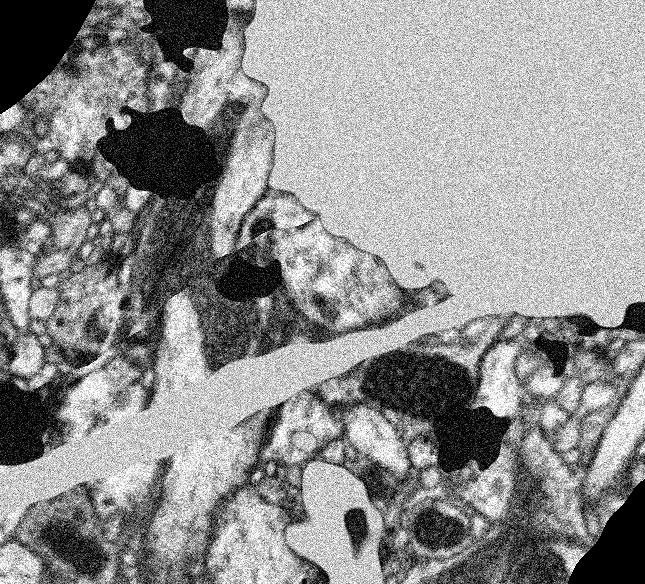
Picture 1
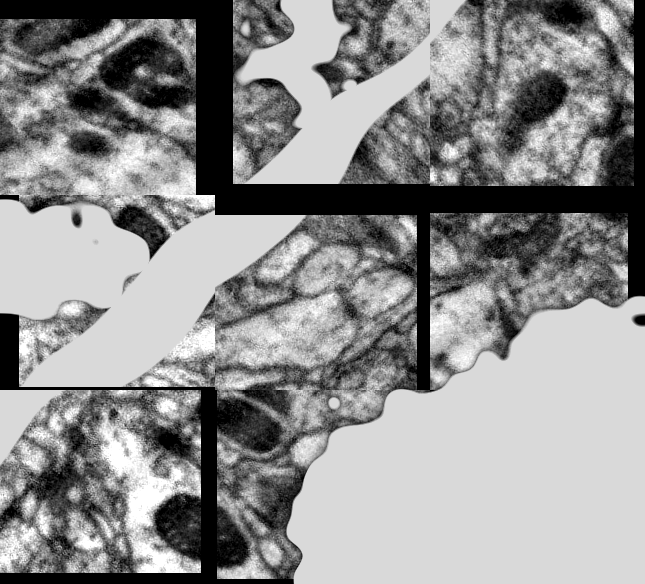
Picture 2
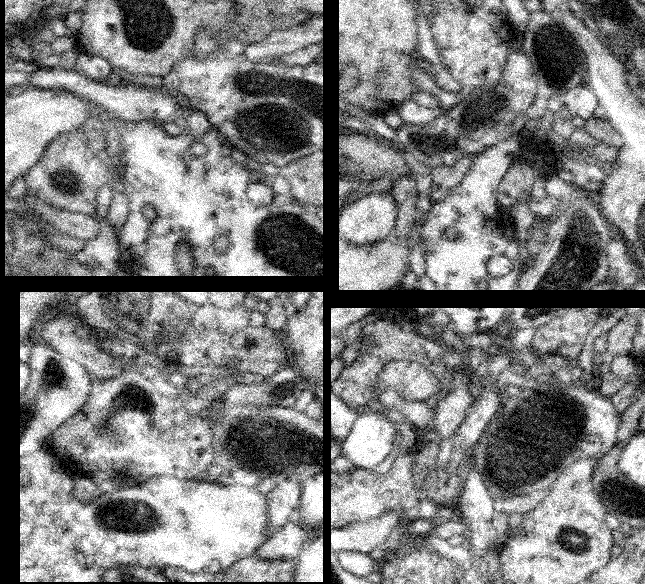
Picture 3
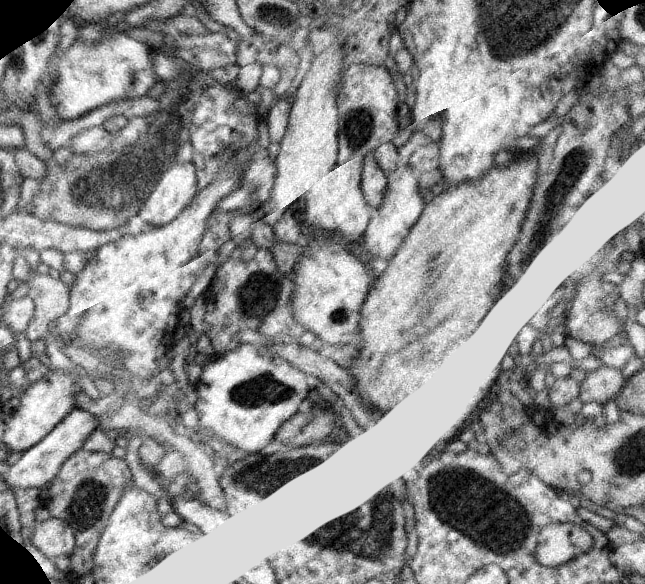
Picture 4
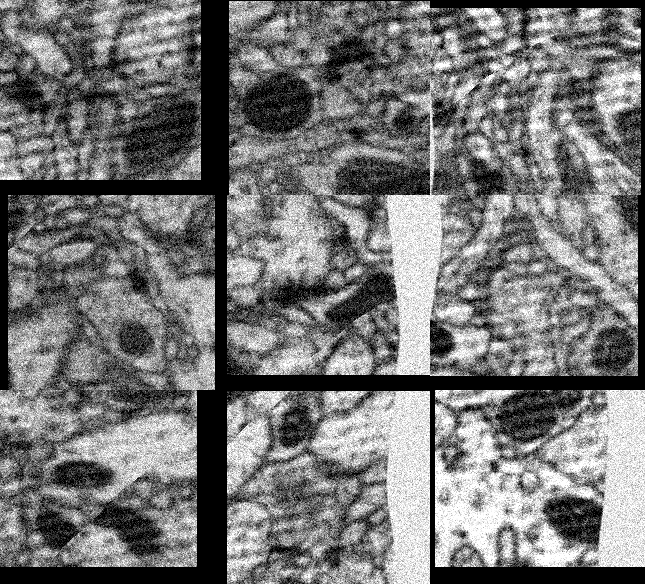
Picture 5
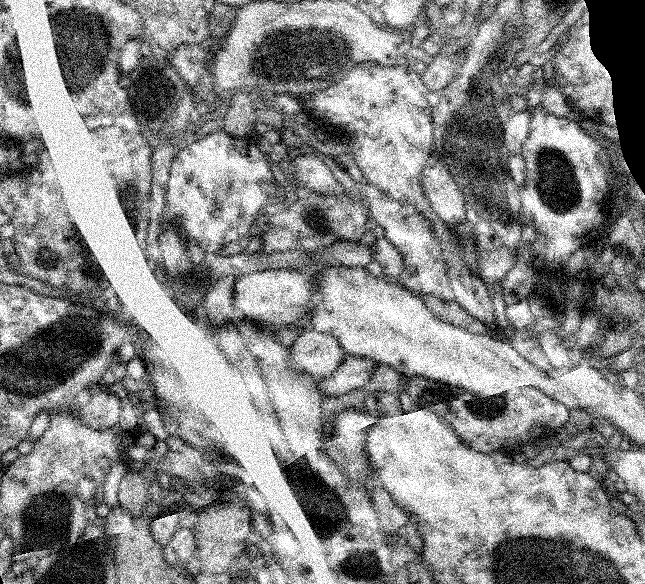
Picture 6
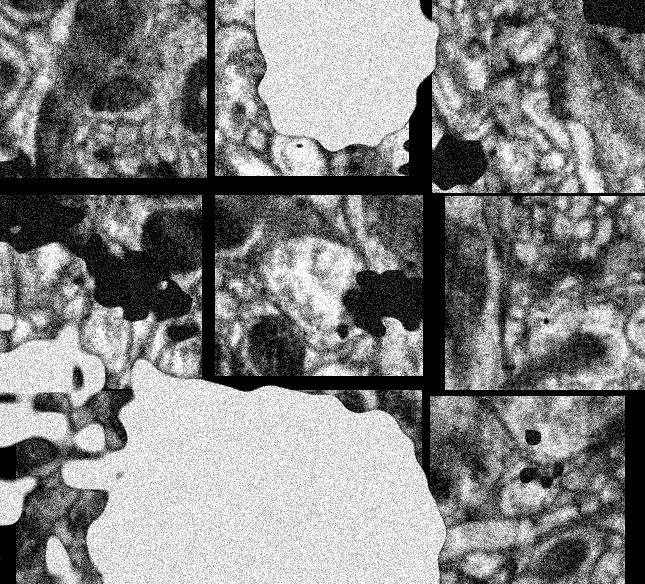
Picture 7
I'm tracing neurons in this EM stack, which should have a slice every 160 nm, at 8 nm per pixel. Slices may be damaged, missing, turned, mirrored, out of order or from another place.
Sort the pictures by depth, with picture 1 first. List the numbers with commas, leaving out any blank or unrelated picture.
1, 7, 4, 6, 2, 3, 5

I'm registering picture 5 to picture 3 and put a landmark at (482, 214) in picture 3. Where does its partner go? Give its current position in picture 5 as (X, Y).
(478, 176)

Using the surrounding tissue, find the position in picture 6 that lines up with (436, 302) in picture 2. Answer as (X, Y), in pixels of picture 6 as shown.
(208, 255)

